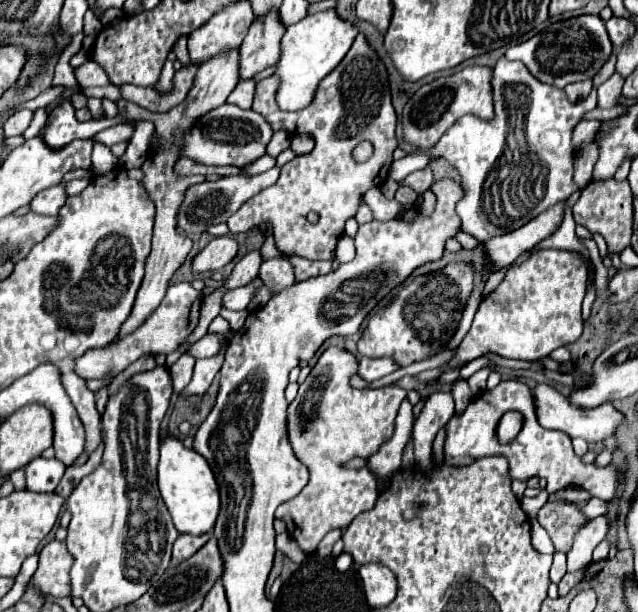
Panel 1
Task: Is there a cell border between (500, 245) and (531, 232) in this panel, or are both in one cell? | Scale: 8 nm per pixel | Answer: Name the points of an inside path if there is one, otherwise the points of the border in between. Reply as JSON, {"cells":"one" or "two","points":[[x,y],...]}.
{"cells":"one","points":[[515,240]]}

